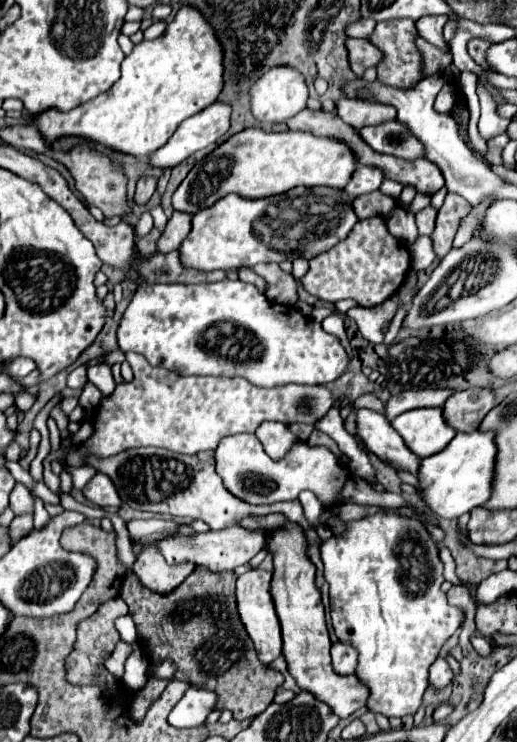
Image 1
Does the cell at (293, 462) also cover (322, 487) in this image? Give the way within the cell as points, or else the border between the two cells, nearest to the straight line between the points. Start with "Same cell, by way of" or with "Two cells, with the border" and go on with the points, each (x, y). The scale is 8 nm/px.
Same cell, by way of (304, 460)

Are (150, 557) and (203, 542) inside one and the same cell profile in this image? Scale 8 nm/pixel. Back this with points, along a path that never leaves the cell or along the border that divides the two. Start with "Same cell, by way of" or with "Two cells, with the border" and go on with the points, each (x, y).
Two cells, with the border (195, 566), (190, 562), (169, 564), (162, 555), (159, 544), (165, 538), (173, 536), (193, 537), (197, 533)

